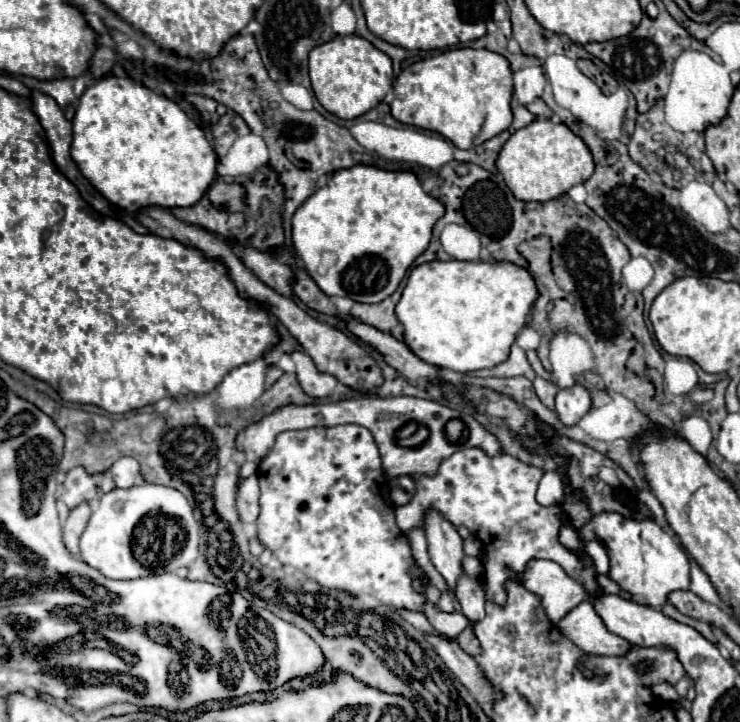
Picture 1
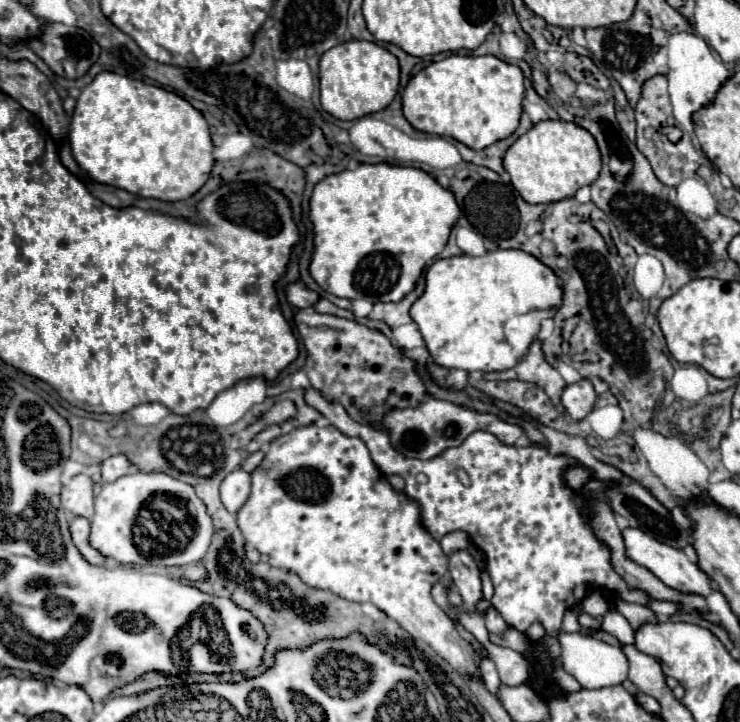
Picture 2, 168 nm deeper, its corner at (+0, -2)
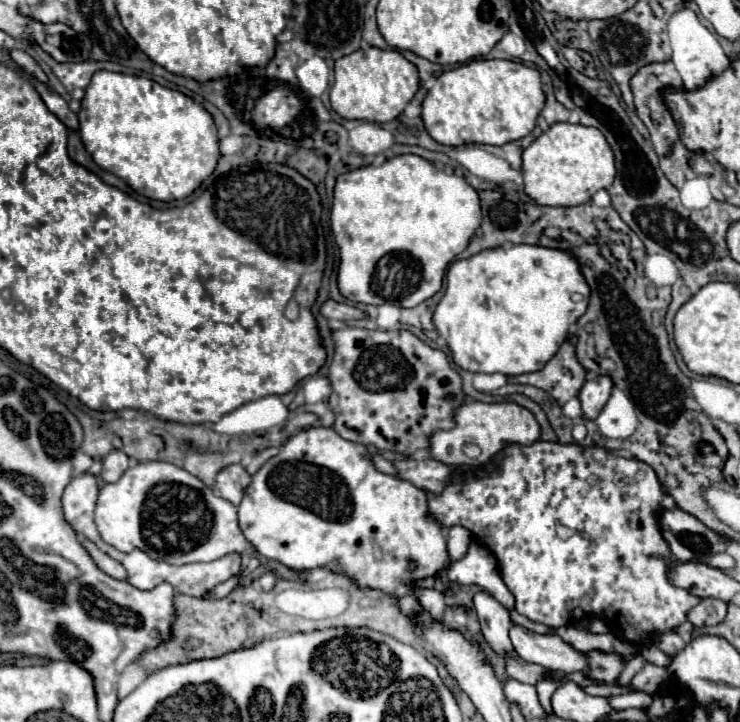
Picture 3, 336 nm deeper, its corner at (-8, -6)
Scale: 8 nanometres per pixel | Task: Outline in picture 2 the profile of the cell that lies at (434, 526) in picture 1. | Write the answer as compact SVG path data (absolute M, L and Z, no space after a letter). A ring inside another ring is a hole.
M466 550L454 552L448 556L448 570L462 596L462 610L476 612L476 604L482 600L482 580L474 558Z

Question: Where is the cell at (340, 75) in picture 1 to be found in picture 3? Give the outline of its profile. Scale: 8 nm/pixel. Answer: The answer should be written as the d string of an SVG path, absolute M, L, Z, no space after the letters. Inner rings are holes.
M360 48L342 56L334 64L334 84L330 88L330 102L338 116L346 120L390 122L402 114L404 106L418 90L418 70L396 50Z

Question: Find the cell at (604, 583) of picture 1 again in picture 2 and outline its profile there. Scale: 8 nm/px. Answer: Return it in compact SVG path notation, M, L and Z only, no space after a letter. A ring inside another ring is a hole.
M654 600L648 608L652 608L656 614L658 614L658 618L660 620L668 620L670 616L674 616L674 614L678 614L680 612L680 604L676 604L676 602L660 602L660 600Z

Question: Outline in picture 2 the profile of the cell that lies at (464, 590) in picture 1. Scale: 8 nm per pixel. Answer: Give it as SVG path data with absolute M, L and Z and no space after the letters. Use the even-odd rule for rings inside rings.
M490 608L490 610L484 614L484 620L486 620L486 628L488 628L492 634L504 636L504 632L508 630L508 624L504 622L504 618L502 618L494 608Z

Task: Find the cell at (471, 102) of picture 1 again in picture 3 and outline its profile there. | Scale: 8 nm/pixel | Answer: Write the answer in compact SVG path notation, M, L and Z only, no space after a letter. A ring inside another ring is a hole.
M472 60L454 70L448 70L436 78L436 84L428 90L422 102L422 120L428 128L428 134L446 146L460 144L486 144L502 146L512 140L524 138L534 130L536 118L544 106L540 72L512 60Z

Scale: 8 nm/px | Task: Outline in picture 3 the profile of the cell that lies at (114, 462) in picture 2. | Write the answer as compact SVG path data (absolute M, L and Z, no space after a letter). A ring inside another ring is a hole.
M112 450L104 460L102 460L102 480L112 484L116 480L120 480L120 476L130 468L130 458L120 452L120 450Z

